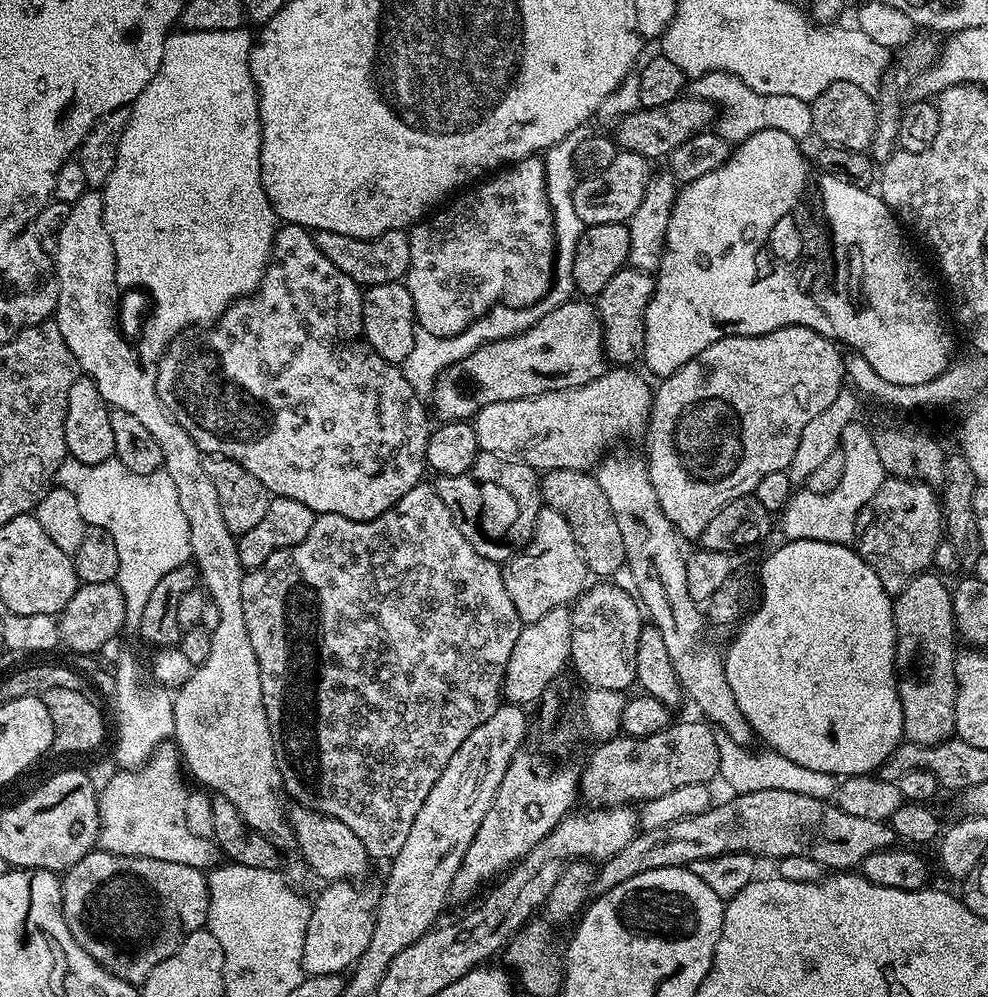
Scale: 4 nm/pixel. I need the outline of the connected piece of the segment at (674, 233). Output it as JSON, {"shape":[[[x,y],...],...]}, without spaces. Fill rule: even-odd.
{"shape":[[[758,130],[757,133],[750,134],[744,141],[737,143],[731,149],[727,162],[718,166],[718,170],[710,170],[710,174],[702,174],[702,178],[687,181],[677,191],[674,210],[670,214],[670,226],[666,230],[662,262],[654,273],[656,290],[651,302],[648,303],[644,319],[646,346],[642,364],[645,364],[656,375],[656,378],[674,374],[682,366],[686,366],[690,358],[702,354],[706,346],[714,346],[714,342],[722,338],[770,334],[770,330],[778,330],[786,326],[806,326],[836,341],[841,346],[849,344],[852,347],[849,349],[853,353],[866,358],[866,362],[874,366],[874,374],[879,374],[881,378],[886,378],[886,382],[898,386],[918,386],[922,382],[930,382],[941,376],[953,363],[952,351],[955,350],[956,344],[952,341],[952,332],[948,329],[947,322],[944,321],[940,300],[936,297],[935,290],[932,289],[932,280],[928,277],[927,270],[916,261],[915,254],[908,252],[908,244],[904,241],[905,229],[896,213],[888,209],[886,202],[879,194],[867,188],[850,186],[850,182],[842,182],[842,178],[834,178],[830,174],[820,172],[818,176],[820,181],[816,184],[817,190],[820,191],[820,208],[814,209],[809,214],[808,220],[812,224],[820,223],[824,227],[824,232],[804,232],[801,236],[796,233],[796,223],[800,220],[796,207],[799,206],[800,199],[803,198],[804,191],[808,188],[808,164],[810,168],[809,157],[808,160],[804,157],[804,152],[800,147],[801,145],[794,137],[783,133],[782,130]]]}

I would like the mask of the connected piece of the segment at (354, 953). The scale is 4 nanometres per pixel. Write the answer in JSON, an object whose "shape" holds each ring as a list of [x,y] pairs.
{"shape":[[[333,880],[323,885],[324,889],[313,899],[308,914],[306,926],[306,942],[302,946],[302,966],[305,976],[317,976],[318,974],[345,973],[351,969],[358,958],[370,946],[370,938],[374,938],[374,922],[376,921],[377,893],[368,888],[360,888],[352,896],[353,885],[346,880]]]}

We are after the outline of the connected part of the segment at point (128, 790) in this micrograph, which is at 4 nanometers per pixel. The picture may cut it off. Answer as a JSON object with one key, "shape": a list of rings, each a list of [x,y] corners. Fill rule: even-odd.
{"shape":[[[172,742],[157,745],[151,759],[140,767],[116,770],[98,792],[99,847],[119,856],[158,858],[201,870],[217,867],[222,853],[215,839],[194,834],[194,830],[186,826],[184,803],[188,792],[184,780],[180,749]]]}

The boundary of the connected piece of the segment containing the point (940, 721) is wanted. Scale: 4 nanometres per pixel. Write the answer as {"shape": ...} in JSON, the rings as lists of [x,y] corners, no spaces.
{"shape":[[[932,575],[914,577],[901,592],[895,593],[892,605],[896,627],[896,689],[902,702],[904,740],[913,744],[941,744],[943,740],[953,739],[956,730],[956,619],[949,585],[944,585],[939,575]]]}

